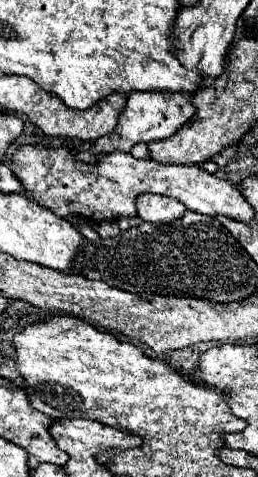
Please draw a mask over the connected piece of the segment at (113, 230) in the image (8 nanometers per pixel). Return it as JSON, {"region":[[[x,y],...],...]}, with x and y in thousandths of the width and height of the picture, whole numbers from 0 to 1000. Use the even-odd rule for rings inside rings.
{"region":[[[403,461],[403,465],[380,465],[372,470],[372,486],[395,495],[395,499],[426,499],[426,495],[457,495],[465,478],[442,461]]]}

